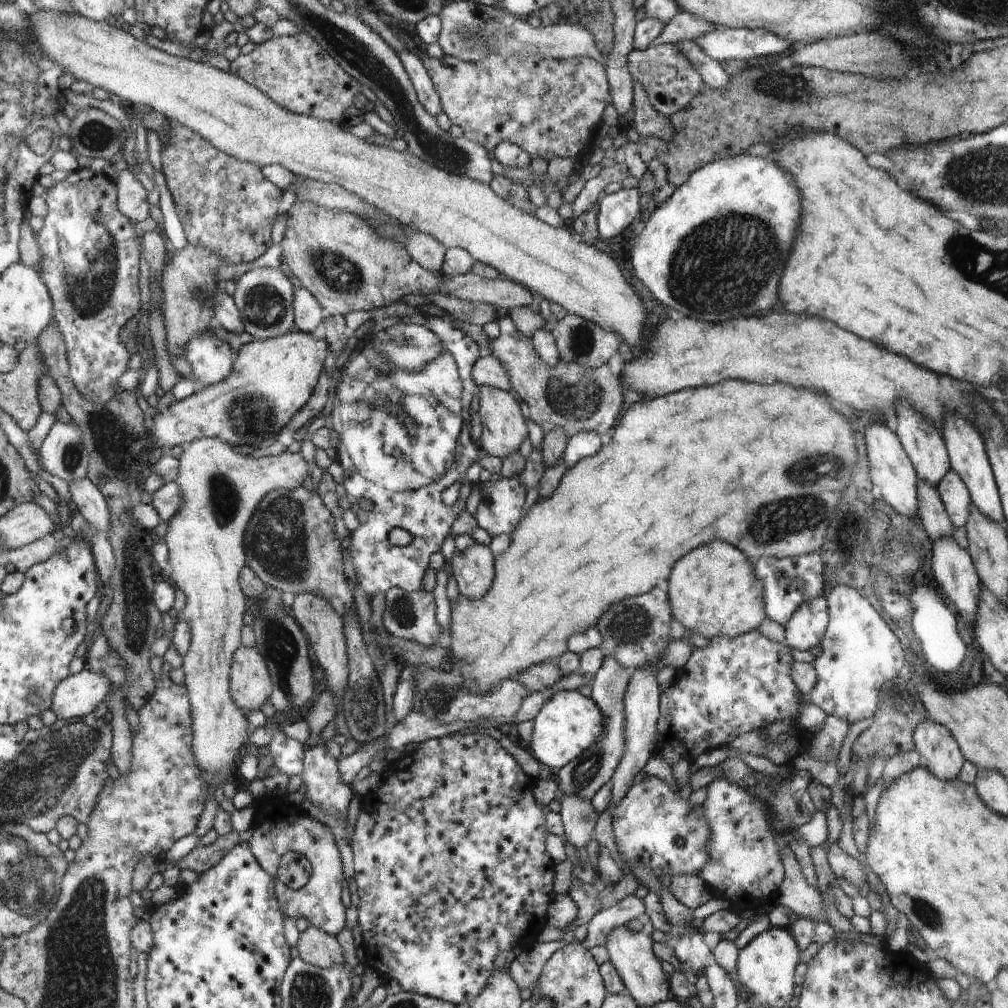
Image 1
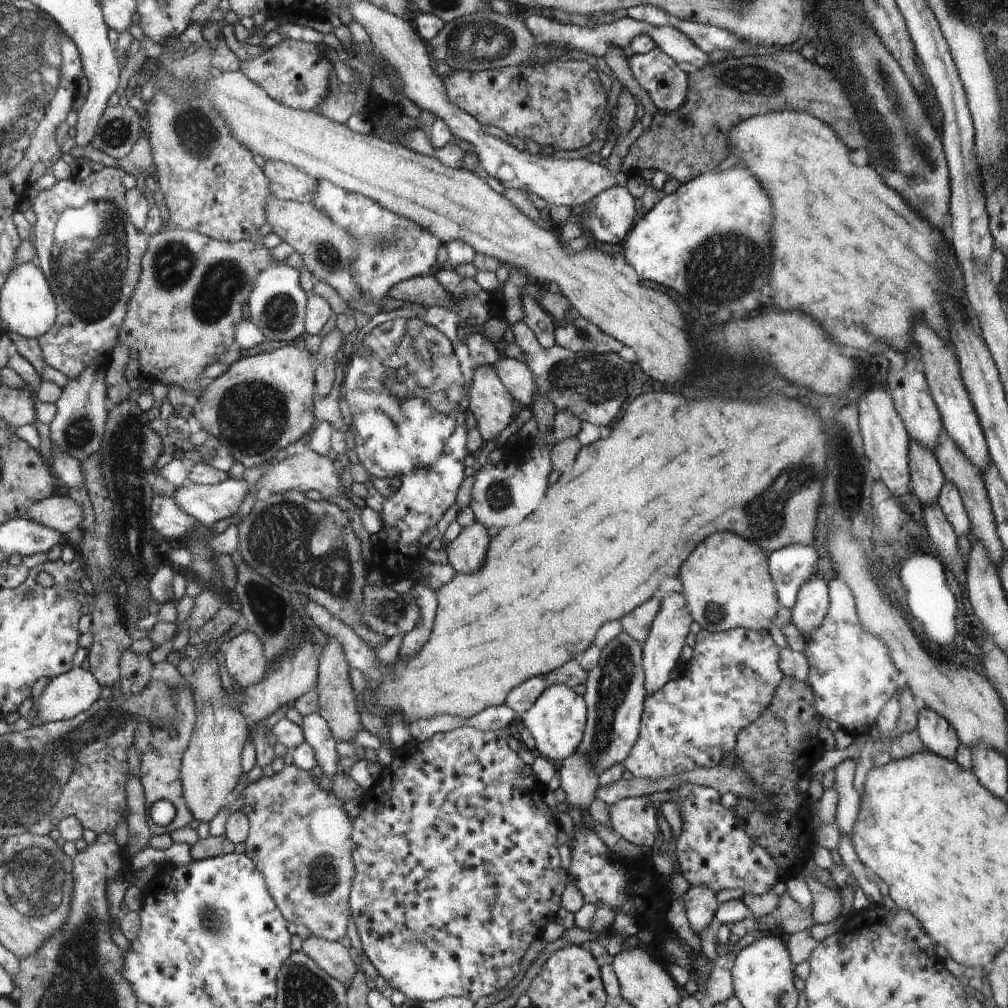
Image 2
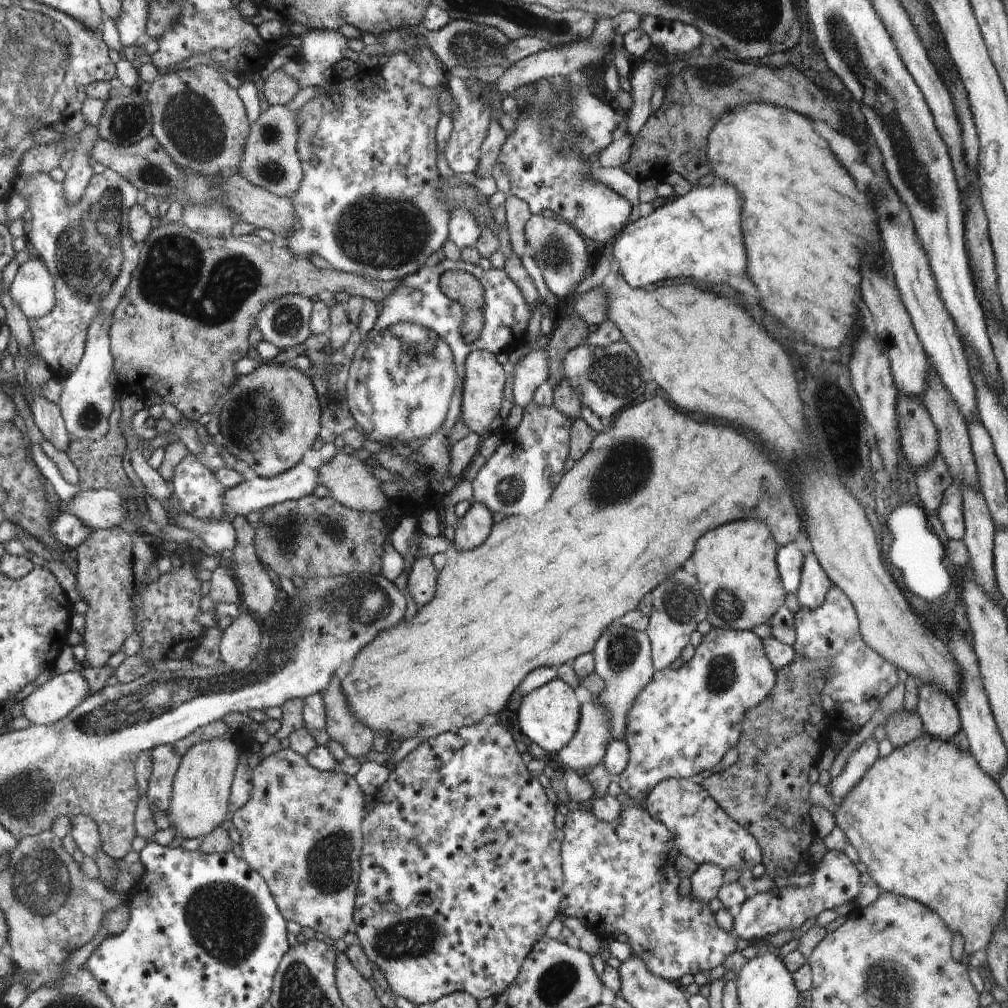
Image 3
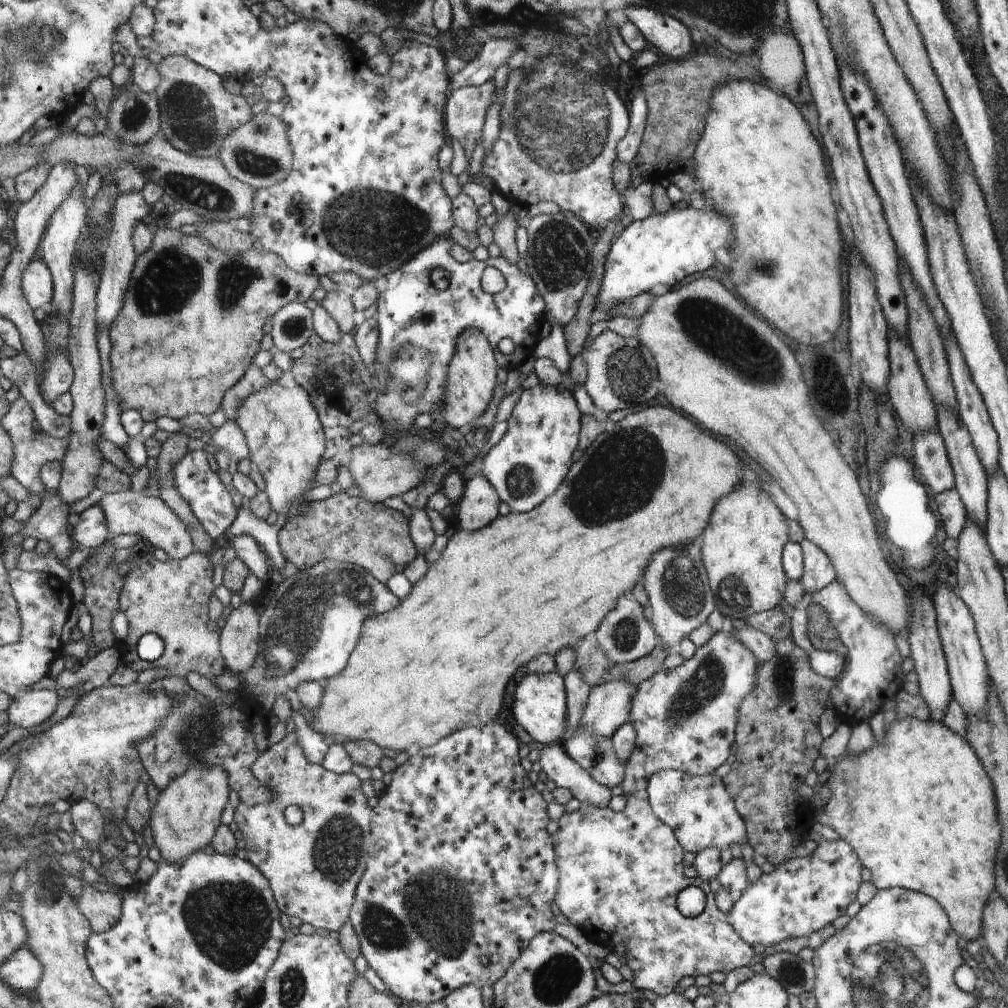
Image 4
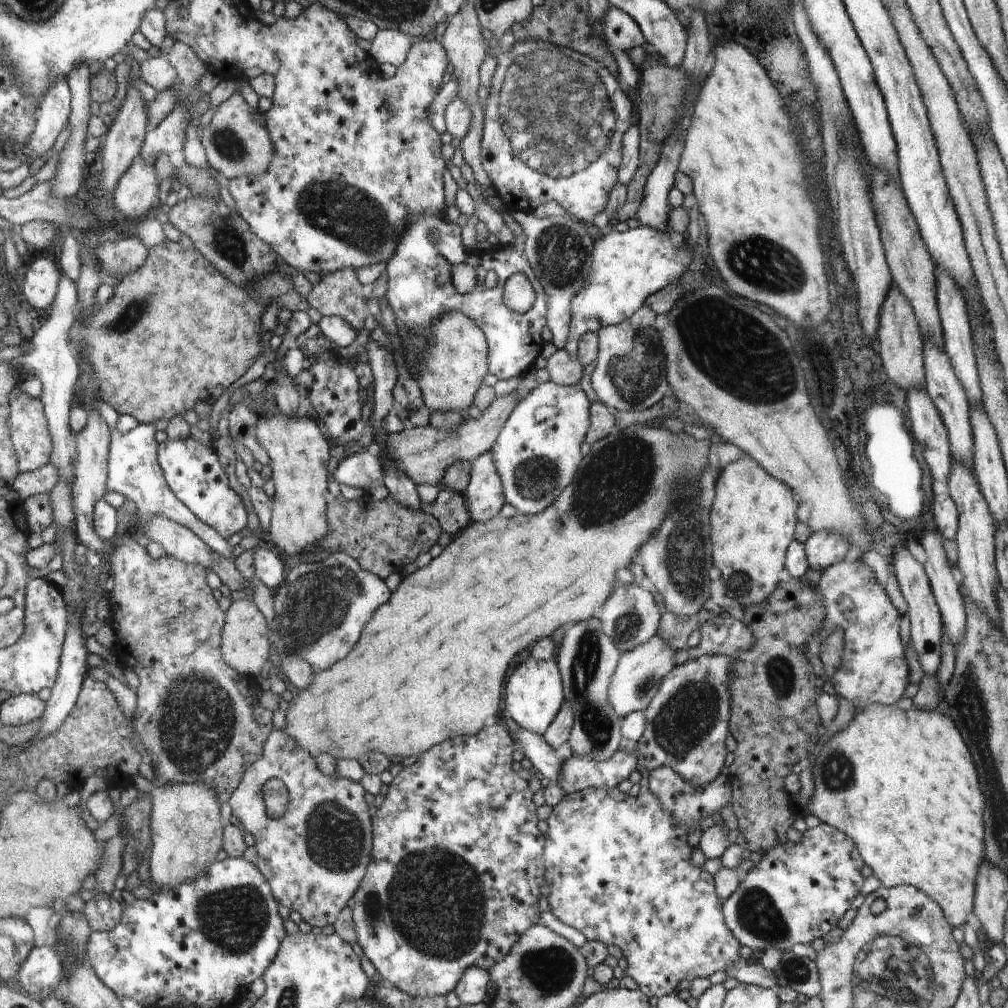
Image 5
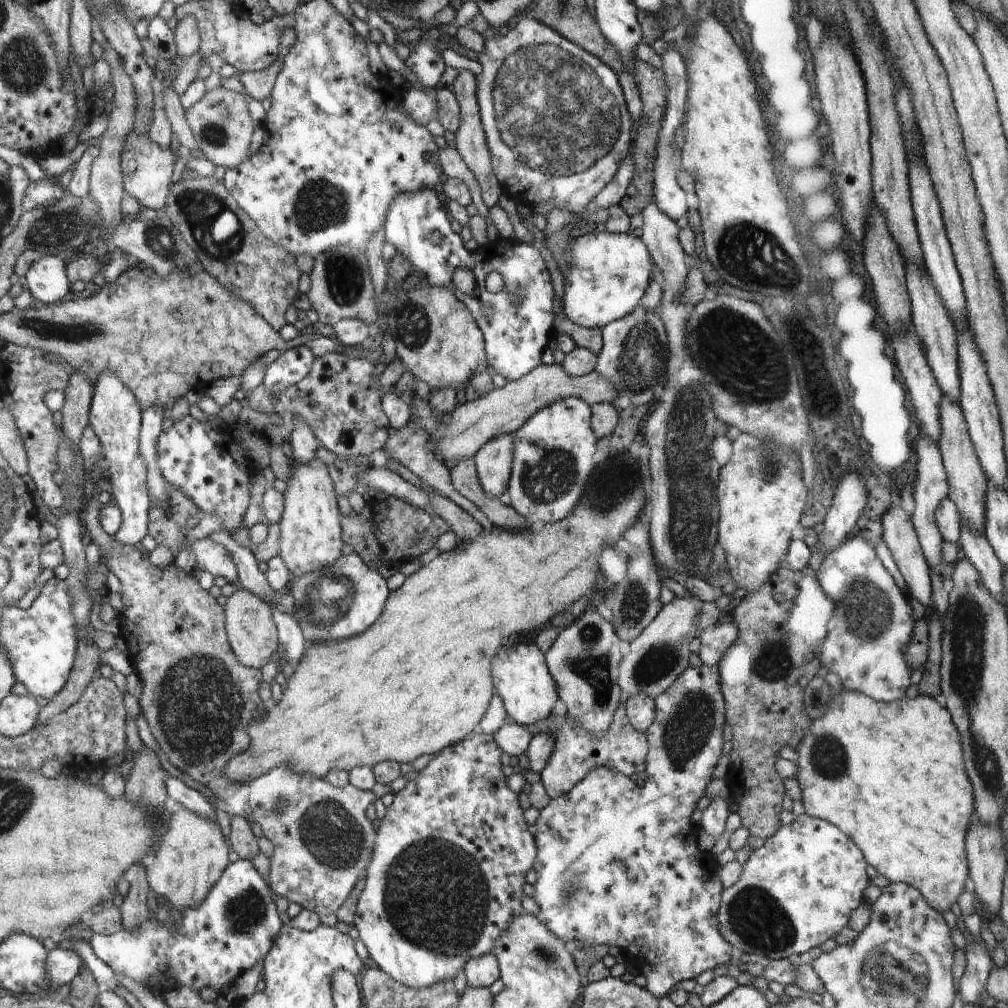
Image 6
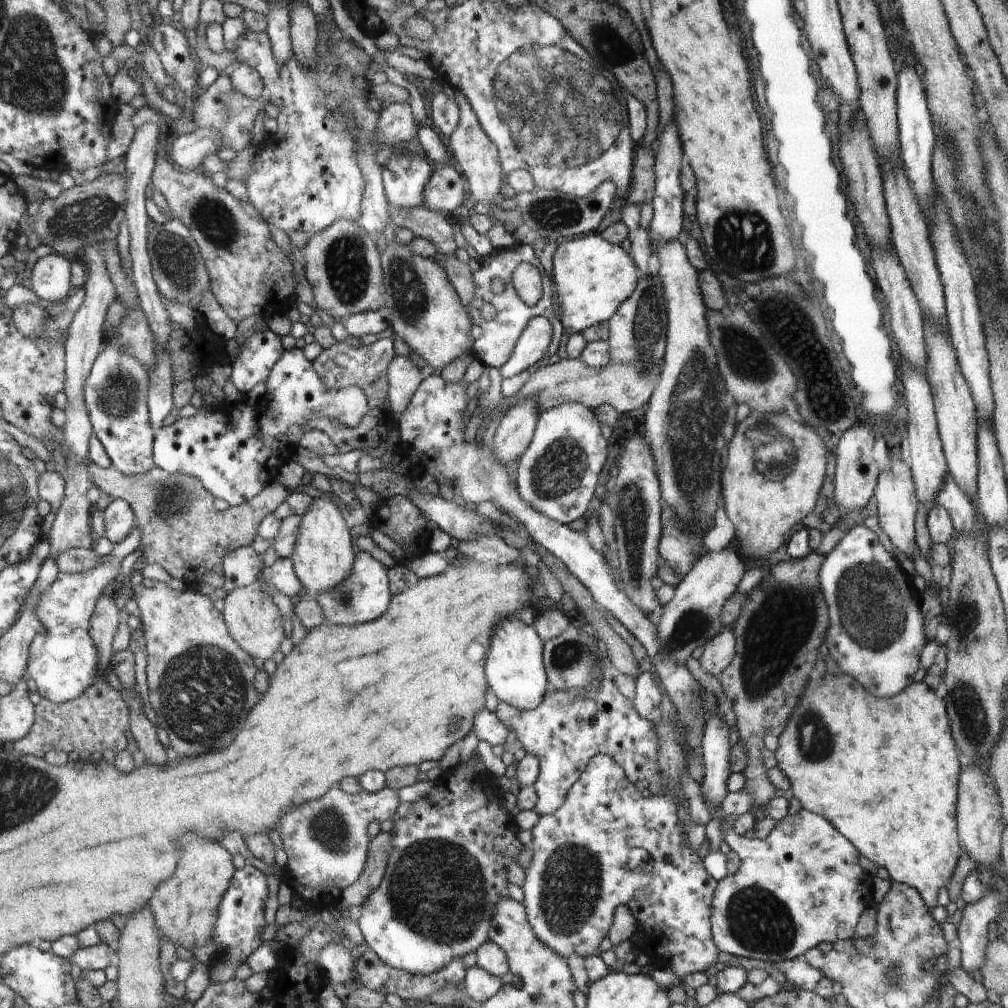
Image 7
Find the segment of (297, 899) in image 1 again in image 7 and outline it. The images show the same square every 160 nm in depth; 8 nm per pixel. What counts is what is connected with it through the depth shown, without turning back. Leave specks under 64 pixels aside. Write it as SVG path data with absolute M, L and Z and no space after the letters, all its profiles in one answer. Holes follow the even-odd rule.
M333 786L322 798L315 801L305 802L285 815L279 826L276 828L284 842L283 849L288 856L288 863L282 871L282 881L287 882L293 890L294 896L301 899L304 904L311 905L313 909L328 908L329 906L340 907L342 891L351 884L354 884L360 873L364 870L366 862L366 850L368 850L368 824L372 820L388 820L398 806L398 794L393 788L384 787L375 793L366 791L352 794Z

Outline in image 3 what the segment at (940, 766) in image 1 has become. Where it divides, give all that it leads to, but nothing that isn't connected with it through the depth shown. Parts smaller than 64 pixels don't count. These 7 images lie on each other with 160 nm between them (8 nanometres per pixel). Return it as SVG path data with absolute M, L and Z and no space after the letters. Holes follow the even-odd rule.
M920 683L917 714L928 736L948 742L962 728L955 700L934 684Z

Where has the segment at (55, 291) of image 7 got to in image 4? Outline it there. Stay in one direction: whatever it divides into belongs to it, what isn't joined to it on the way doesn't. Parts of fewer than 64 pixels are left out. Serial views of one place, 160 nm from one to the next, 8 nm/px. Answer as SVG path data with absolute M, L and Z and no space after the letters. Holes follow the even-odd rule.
M39 256L32 259L24 269L21 289L33 310L45 308L54 298L54 276L47 263Z

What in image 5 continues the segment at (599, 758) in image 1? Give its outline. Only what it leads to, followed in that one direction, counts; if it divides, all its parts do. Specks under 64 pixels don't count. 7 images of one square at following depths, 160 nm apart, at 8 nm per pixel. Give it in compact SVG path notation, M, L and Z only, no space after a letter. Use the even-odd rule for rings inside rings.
M632 583L614 590L612 598L608 598L608 602L604 606L604 614L600 620L602 632L612 639L616 648L623 653L646 642L657 633L660 612L658 612L658 606L656 606L652 594L648 590L644 590L642 586Z

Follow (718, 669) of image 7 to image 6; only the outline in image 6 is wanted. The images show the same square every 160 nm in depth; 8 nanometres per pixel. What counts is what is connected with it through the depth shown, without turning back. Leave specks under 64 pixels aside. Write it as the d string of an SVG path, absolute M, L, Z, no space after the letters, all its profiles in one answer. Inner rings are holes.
M727 616L714 627L700 630L701 647L700 660L709 667L717 665L722 660L728 648L738 640L739 629L732 619Z

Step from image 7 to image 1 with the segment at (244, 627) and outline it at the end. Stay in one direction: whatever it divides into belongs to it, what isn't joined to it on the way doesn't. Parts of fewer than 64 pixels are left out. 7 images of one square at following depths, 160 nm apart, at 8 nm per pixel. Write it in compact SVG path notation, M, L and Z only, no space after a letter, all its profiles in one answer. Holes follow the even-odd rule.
M240 645L236 649L231 664L230 691L242 712L249 713L260 709L260 706L268 700L268 696L274 688L274 683L270 682L271 672L268 672L268 669L266 660L255 646Z

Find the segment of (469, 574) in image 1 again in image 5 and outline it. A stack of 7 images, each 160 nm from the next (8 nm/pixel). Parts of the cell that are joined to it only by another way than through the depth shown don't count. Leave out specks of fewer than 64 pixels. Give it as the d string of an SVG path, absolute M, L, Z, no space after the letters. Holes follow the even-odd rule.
M488 451L471 462L469 483L464 492L472 521L490 521L504 506L501 476L493 454Z

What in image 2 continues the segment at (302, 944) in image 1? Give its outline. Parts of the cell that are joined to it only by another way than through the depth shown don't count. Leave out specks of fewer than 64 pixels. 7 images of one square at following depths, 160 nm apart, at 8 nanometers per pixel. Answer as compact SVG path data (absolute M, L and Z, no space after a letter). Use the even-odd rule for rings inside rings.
M314 935L303 940L302 951L332 978L339 980L345 987L349 987L354 980L358 964L350 957L351 948L343 943L327 941Z

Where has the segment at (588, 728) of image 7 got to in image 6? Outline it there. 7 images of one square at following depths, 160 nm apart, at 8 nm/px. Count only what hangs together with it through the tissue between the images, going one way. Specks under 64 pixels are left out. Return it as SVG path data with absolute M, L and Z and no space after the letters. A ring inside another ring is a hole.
M620 703L616 707L608 730L601 735L591 735L585 728L581 727L576 719L567 714L555 715L554 712L548 717L526 726L526 728L533 736L538 731L550 733L553 736L554 746L550 758L540 773L540 782L544 785L551 799L570 793L586 774L598 766L610 765L611 768L626 776L644 772L646 754L650 754L650 746L646 744L646 734L638 732L632 726L624 703Z

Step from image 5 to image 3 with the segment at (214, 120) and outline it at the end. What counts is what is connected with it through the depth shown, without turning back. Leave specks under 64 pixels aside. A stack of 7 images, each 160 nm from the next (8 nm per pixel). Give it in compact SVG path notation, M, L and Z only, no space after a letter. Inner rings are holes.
M271 106L268 110L264 110L258 120L250 124L243 160L240 161L239 174L243 178L286 199L294 198L294 194L298 192L304 180L304 172L297 152L298 112L300 110L288 110L287 106Z

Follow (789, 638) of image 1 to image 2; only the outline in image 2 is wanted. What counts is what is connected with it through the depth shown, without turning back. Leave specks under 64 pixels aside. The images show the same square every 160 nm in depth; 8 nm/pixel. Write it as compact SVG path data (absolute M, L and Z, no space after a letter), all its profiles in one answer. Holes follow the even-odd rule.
M816 575L799 588L798 600L792 607L791 622L803 636L818 628L829 607L829 588L824 578Z

